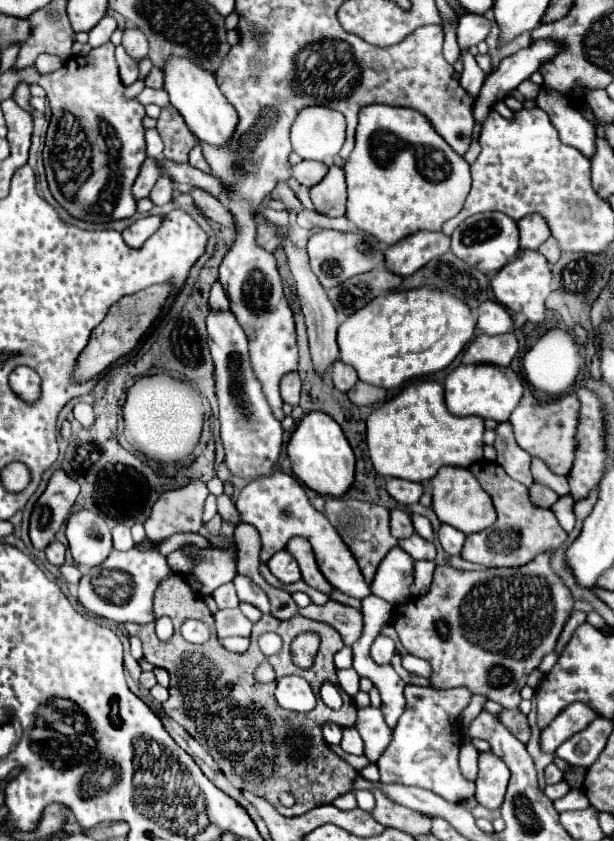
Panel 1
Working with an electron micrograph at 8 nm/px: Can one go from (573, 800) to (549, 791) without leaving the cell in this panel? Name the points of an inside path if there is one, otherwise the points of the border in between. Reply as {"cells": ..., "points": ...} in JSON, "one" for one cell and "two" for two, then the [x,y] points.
{"cells":"two","points":[[553,803],[556,800],[559,800],[560,798],[566,796],[566,794],[568,794],[568,792],[571,789]]}

